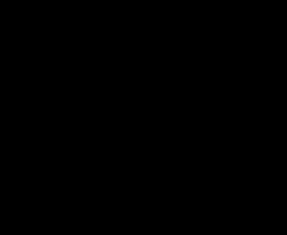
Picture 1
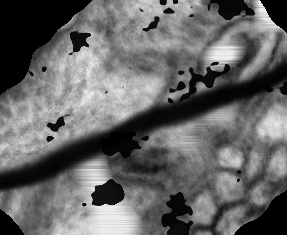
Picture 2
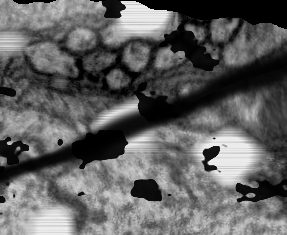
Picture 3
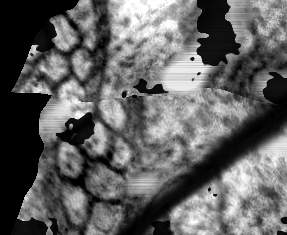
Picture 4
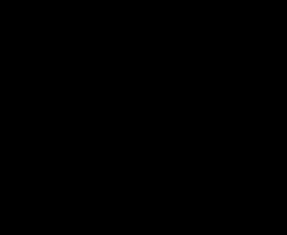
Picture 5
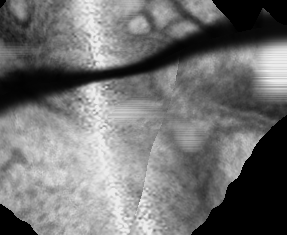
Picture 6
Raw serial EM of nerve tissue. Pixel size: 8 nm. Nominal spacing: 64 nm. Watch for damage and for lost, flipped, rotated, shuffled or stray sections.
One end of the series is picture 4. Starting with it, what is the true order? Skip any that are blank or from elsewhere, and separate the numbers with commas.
4, 6, 3, 2

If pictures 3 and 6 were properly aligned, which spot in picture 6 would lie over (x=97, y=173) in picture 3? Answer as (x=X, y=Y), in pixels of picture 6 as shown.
(x=46, y=120)

